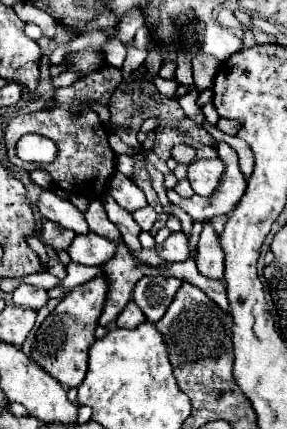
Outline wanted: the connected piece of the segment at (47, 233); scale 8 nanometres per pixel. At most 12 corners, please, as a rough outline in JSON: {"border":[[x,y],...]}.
{"border":[[42,220],[42,240],[54,250],[62,248],[62,240],[70,242],[70,232],[58,224]]}

